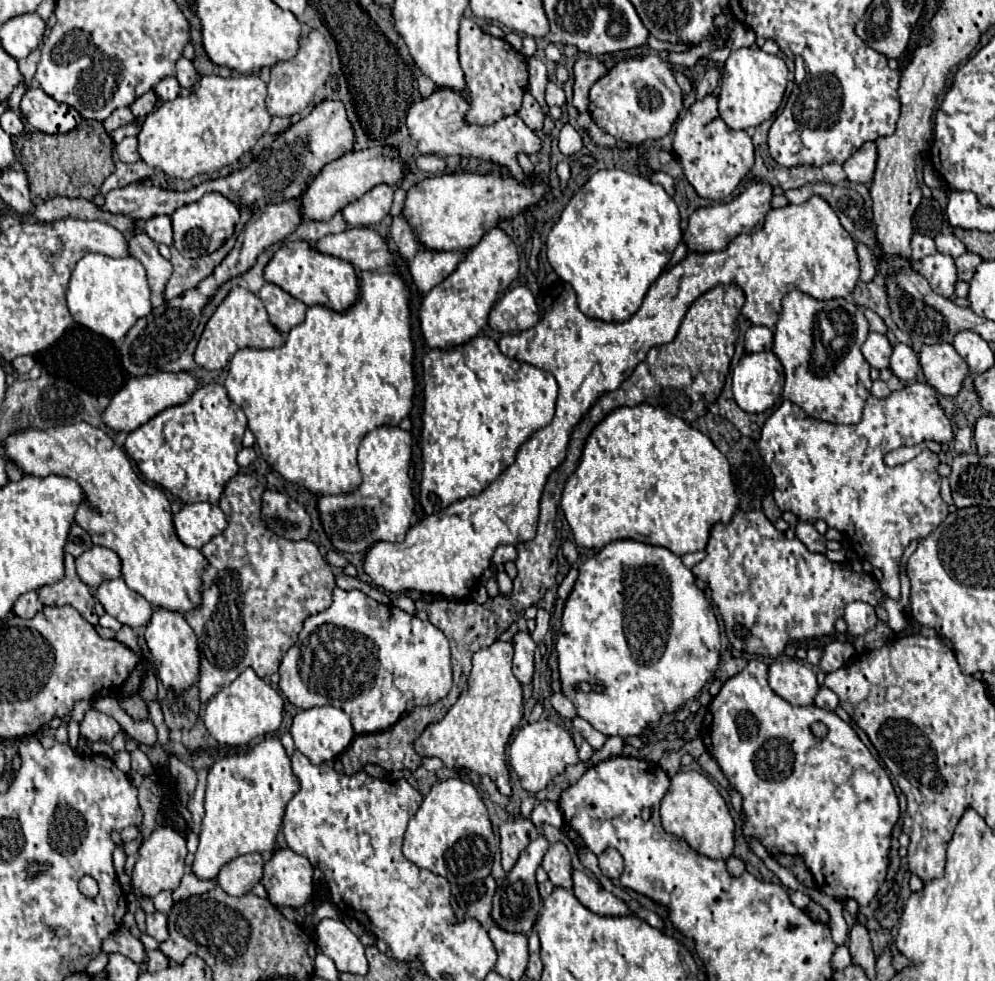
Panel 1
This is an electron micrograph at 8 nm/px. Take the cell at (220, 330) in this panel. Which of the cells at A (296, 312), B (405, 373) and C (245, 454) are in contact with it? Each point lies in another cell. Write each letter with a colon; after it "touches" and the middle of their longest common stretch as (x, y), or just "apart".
A: touches (268, 316)
B: touches (256, 348)
C: apart

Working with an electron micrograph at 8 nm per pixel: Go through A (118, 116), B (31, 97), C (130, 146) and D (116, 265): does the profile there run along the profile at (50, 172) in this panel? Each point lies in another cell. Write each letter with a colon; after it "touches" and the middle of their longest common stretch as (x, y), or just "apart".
A: touches (104, 129)
B: touches (55, 133)
C: touches (113, 151)
D: apart

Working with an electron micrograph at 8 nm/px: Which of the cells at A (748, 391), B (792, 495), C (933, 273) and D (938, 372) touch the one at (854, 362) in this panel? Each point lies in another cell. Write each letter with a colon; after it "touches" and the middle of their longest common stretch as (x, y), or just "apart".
A: touches (773, 350)
B: touches (822, 419)
C: apart
D: apart

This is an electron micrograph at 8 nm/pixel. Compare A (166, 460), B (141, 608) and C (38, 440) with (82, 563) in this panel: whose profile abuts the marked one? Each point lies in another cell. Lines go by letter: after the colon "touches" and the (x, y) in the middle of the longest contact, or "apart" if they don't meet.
A: apart
B: touches (104, 581)
C: touches (115, 553)

